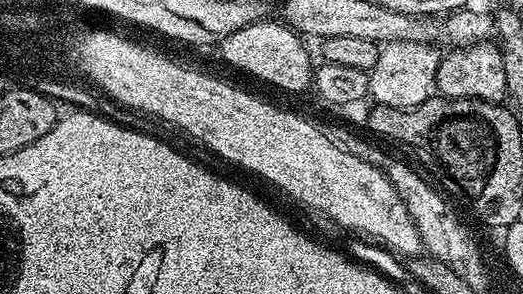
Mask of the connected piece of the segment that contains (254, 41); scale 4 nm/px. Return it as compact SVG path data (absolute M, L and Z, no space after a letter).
M259 20L240 28L240 32L232 32L232 36L220 43L222 58L228 65L235 66L236 69L243 70L278 90L287 90L290 94L310 90L312 65L310 66L310 54L306 51L307 43L289 26L278 22Z

